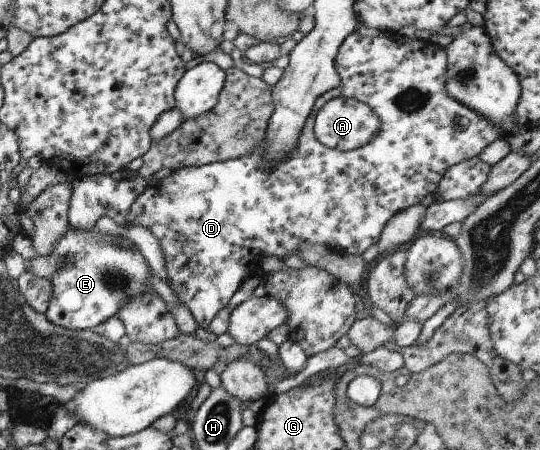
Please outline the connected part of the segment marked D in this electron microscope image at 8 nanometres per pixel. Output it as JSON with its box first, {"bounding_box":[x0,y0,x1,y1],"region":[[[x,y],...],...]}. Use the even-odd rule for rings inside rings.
{"bounding_box":[125,32,501,328],"region":[[[356,32],[350,33],[344,37],[339,44],[336,56],[334,57],[334,68],[338,73],[340,82],[336,88],[321,94],[314,103],[310,114],[306,117],[302,127],[296,148],[289,157],[276,167],[266,165],[263,162],[263,142],[247,157],[224,161],[223,163],[210,163],[200,165],[199,167],[182,167],[172,171],[167,177],[160,179],[146,186],[145,189],[133,200],[133,204],[127,210],[125,224],[128,228],[131,224],[140,224],[148,228],[152,236],[156,238],[158,246],[164,257],[164,270],[166,270],[168,282],[171,282],[171,290],[175,293],[183,306],[188,308],[192,318],[194,318],[199,328],[206,328],[210,320],[216,316],[218,310],[226,306],[228,300],[245,278],[245,274],[254,273],[254,268],[264,256],[276,256],[282,260],[291,254],[297,254],[297,248],[302,241],[324,245],[331,252],[342,252],[348,254],[362,254],[368,246],[376,243],[379,239],[384,223],[395,213],[404,210],[412,205],[418,205],[421,198],[432,195],[435,192],[436,184],[440,177],[446,172],[448,167],[453,164],[466,160],[470,157],[476,157],[481,150],[490,144],[496,138],[501,136],[501,130],[497,129],[492,123],[489,123],[485,116],[479,115],[470,107],[464,106],[460,101],[454,100],[445,89],[445,70],[447,67],[447,58],[444,48],[432,43],[429,40],[396,40],[396,38],[387,37],[366,37],[359,36]],[[344,97],[347,99],[356,99],[367,104],[380,119],[378,134],[364,146],[351,151],[342,151],[322,146],[313,135],[313,122],[315,114],[320,107],[330,99]]]}

